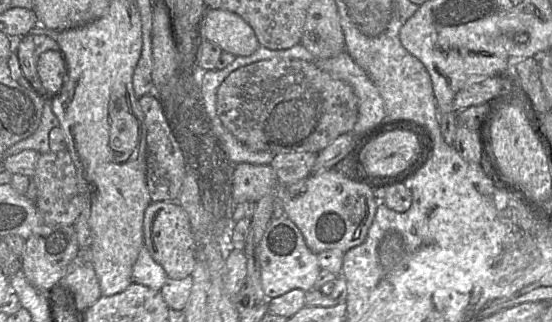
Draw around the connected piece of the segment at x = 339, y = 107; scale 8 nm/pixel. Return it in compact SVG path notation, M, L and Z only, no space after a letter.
M299 59L260 60L233 71L216 93L216 111L223 126L253 151L275 155L318 153L340 135L352 132L358 118L358 98L346 82L331 77L314 63Z

